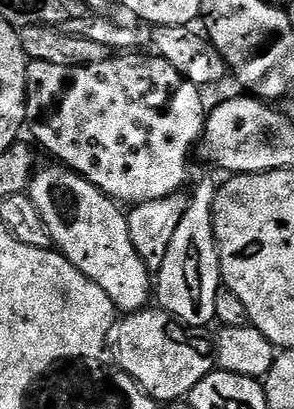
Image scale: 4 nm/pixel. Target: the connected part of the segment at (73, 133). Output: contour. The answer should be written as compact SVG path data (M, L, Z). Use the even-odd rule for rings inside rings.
M123 52L118 56L108 56L105 60L101 60L97 64L89 64L88 66L62 66L61 64L45 64L44 62L32 62L28 61L27 64L27 121L26 125L31 126L31 134L36 138L37 141L40 142L41 145L44 146L45 149L48 150L49 153L52 154L54 161L56 163L62 164L64 166L68 166L70 170L75 171L76 174L80 174L81 177L87 178L98 188L98 190L102 190L104 194L107 195L108 198L115 199L116 202L120 204L138 204L140 202L152 202L153 200L161 200L165 196L169 196L170 194L180 193L184 189L183 186L187 182L187 157L190 154L193 154L193 151L198 147L199 139L203 136L203 124L205 121L205 106L203 110L203 98L201 95L200 87L192 84L191 81L187 78L183 78L181 76L181 72L177 72L177 68L173 68L173 64L169 64L165 59L160 58L158 56L152 56L150 53L143 54L147 52Z

